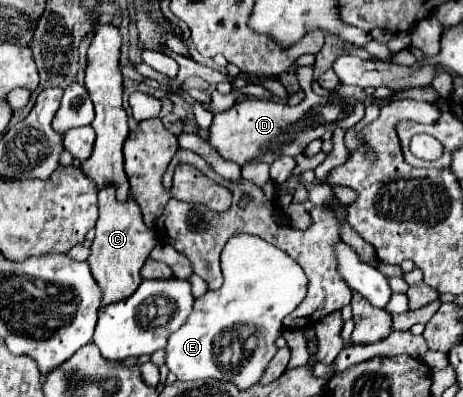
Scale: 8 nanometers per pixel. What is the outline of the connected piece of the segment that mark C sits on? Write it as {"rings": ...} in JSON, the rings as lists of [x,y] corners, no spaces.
{"rings":[[[106,187],[98,193],[98,209],[100,217],[96,221],[96,237],[90,247],[88,265],[92,271],[92,277],[96,279],[100,291],[102,291],[102,307],[108,303],[116,303],[120,299],[128,299],[136,287],[142,283],[140,269],[144,261],[148,259],[150,251],[158,243],[152,229],[148,229],[142,221],[140,209],[134,201],[118,203],[114,197],[114,187]]]}

